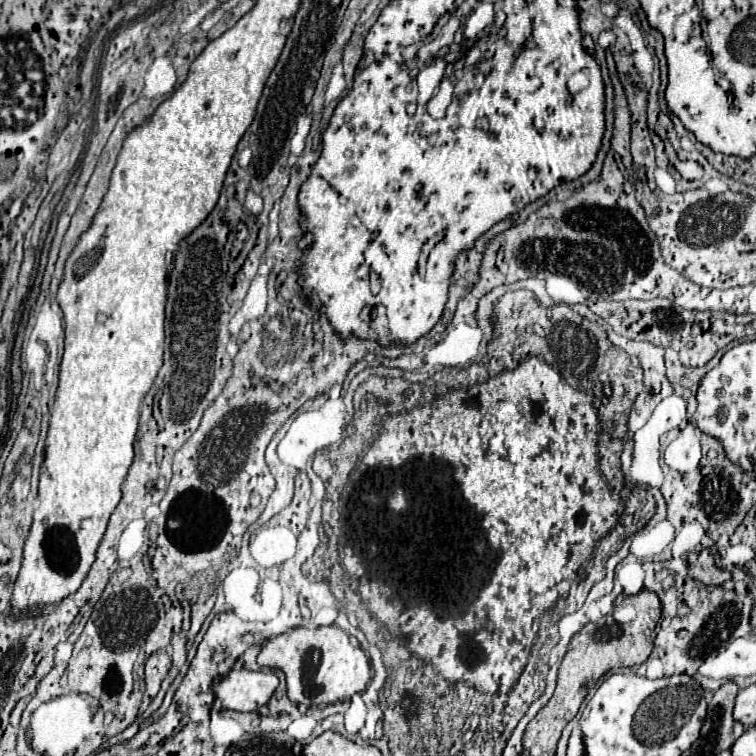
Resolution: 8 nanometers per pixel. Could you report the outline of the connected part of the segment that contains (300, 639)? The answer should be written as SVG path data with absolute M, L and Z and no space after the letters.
M331 625L319 629L297 627L283 635L269 639L257 663L261 667L277 667L285 673L287 695L293 703L311 705L329 705L337 701L347 701L355 694L362 694L371 679L371 663L359 645L351 643L349 635Z

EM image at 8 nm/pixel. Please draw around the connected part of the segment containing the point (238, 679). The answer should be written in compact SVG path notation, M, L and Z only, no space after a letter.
M233 669L213 685L213 691L225 709L249 713L267 705L277 685L279 677L275 673Z

